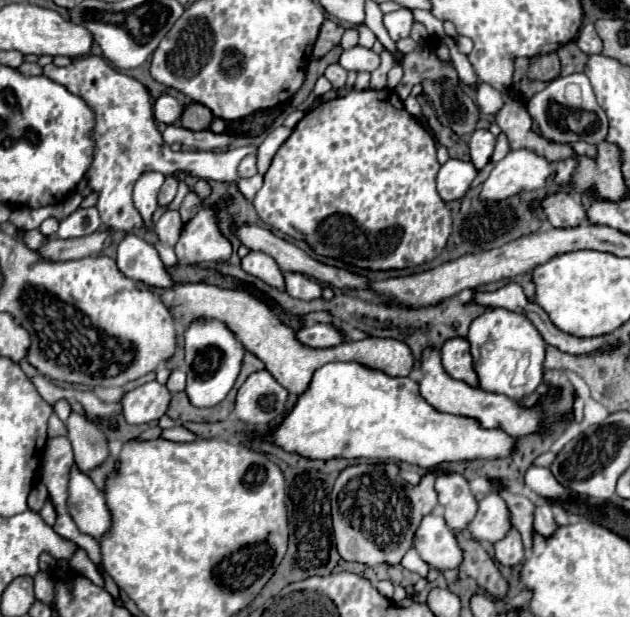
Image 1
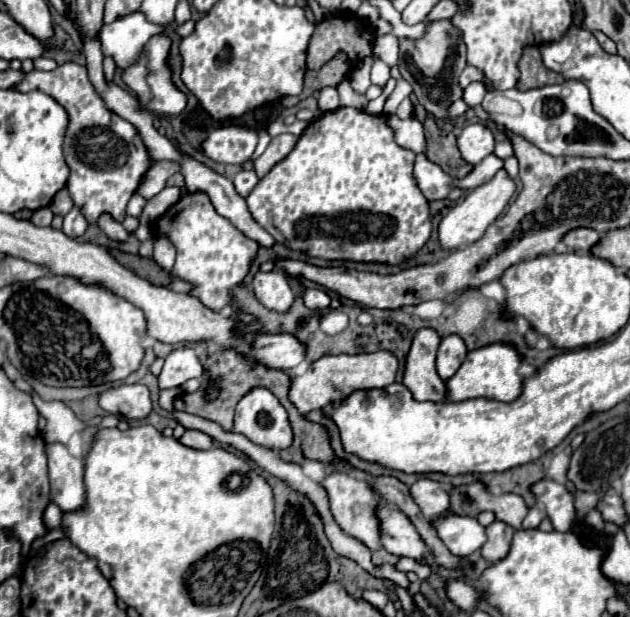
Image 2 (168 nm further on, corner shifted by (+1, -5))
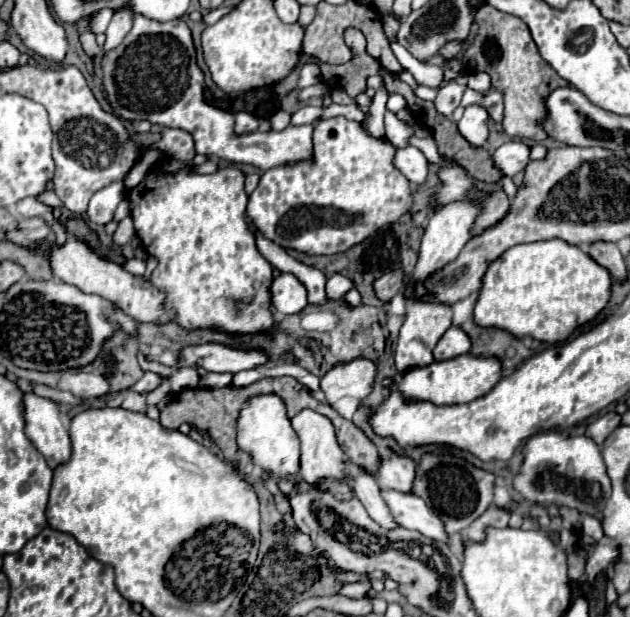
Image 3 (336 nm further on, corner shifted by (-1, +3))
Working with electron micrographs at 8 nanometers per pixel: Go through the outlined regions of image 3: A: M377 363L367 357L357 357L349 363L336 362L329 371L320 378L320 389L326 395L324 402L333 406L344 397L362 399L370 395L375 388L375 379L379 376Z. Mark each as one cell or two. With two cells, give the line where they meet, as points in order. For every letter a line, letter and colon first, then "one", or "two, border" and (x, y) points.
A: one

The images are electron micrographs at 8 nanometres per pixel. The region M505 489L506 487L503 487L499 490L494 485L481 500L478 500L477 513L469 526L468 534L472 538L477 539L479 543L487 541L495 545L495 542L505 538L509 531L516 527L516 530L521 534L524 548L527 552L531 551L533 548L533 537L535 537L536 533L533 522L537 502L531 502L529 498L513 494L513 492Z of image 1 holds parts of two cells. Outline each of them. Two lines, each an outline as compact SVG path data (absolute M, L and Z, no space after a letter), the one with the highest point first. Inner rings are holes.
M494 485L478 500L477 513L469 526L468 534L479 543L487 541L495 545L495 542L505 538L513 527L509 505L501 497L499 488Z
M506 487L501 488L500 495L505 499L511 510L513 526L520 532L524 548L531 551L533 548L533 537L535 537L535 528L533 526L535 509L537 502L531 502L525 496L513 494Z

